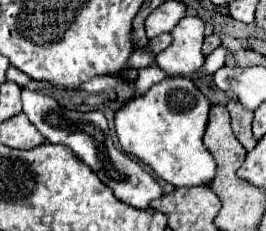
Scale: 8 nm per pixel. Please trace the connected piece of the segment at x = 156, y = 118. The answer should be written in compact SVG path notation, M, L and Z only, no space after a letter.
M173 78L173 80L163 80L163 82L153 84L145 96L131 98L127 102L127 106L123 106L123 110L119 110L115 114L115 130L117 130L121 148L127 154L133 154L139 160L143 160L147 166L151 166L153 172L159 178L163 178L165 182L173 184L175 188L203 186L203 184L211 184L211 180L215 178L215 172L217 172L217 164L215 164L211 152L203 144L203 134L207 130L209 112L211 112L211 102L191 80Z

